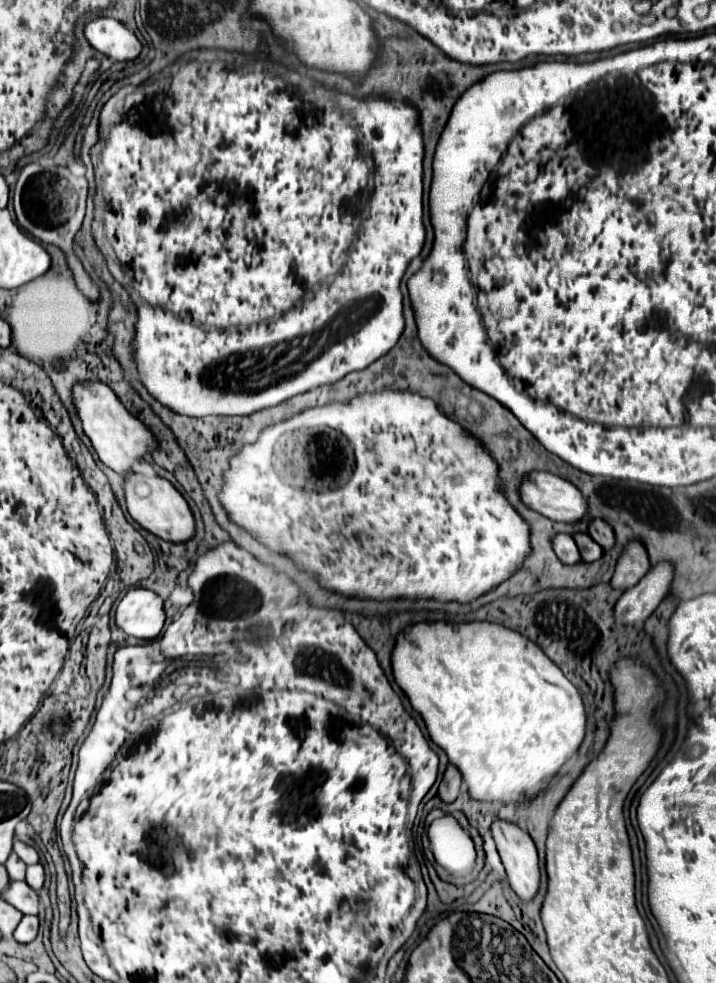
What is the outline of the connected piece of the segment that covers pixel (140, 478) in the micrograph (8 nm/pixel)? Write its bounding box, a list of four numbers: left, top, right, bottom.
[124,472,196,544]

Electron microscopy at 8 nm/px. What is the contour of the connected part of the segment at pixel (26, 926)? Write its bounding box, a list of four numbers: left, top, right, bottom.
[14,916,38,942]

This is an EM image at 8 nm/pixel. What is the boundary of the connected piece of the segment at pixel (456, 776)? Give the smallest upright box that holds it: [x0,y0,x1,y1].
[438,764,462,802]

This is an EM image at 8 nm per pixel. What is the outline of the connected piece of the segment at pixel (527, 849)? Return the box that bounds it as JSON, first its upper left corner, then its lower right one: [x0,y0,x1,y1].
[492,820,540,900]

